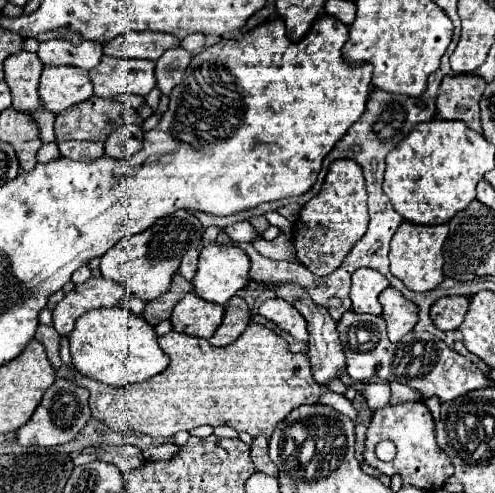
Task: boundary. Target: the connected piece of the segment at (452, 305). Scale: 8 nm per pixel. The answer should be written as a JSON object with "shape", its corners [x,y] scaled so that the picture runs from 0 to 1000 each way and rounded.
{"shape":[[[903,600],[871,621],[871,649],[887,669],[923,669],[947,629],[947,604]]]}

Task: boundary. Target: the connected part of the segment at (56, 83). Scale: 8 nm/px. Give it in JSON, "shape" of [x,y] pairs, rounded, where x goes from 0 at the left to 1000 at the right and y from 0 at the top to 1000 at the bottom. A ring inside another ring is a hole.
{"shape":[[[87,138],[79,199],[91,223],[123,231],[188,195],[180,146],[164,138]]]}

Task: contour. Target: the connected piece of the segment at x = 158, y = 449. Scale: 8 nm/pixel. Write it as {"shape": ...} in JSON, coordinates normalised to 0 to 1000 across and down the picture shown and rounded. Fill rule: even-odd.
{"shape":[[[325,901],[325,905],[305,905],[289,913],[293,933],[345,933],[362,917],[358,901]]]}

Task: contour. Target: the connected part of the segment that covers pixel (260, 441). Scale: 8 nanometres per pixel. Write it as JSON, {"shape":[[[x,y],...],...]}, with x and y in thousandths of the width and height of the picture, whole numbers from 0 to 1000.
{"shape":[[[535,884],[511,888],[511,901],[507,901],[507,933],[511,933],[511,941],[519,945],[523,957],[543,961],[543,966],[560,966],[560,949],[556,949],[556,941],[547,937],[547,929],[539,921],[539,888]]]}

